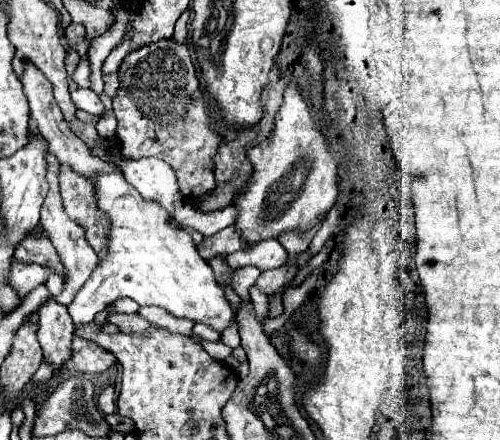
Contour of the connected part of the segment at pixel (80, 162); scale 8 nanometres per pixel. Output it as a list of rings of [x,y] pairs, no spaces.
[[[22,60],[22,66],[24,66],[24,74],[22,74],[22,86],[24,86],[24,94],[28,98],[28,104],[30,104],[30,118],[36,122],[40,134],[44,134],[44,138],[48,140],[48,150],[52,154],[56,154],[56,158],[62,162],[62,164],[68,164],[78,176],[86,178],[90,184],[96,184],[96,176],[102,176],[102,174],[108,174],[108,172],[118,172],[120,168],[116,164],[108,164],[104,160],[100,160],[98,156],[94,156],[90,152],[90,148],[76,136],[70,132],[54,96],[52,96],[52,84],[46,80],[46,76],[36,68],[36,64],[32,60]]]

